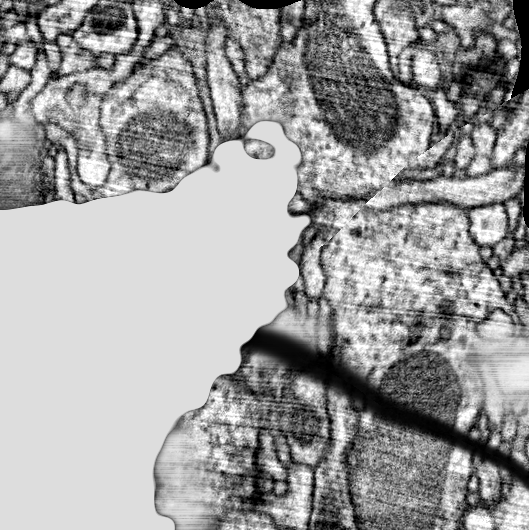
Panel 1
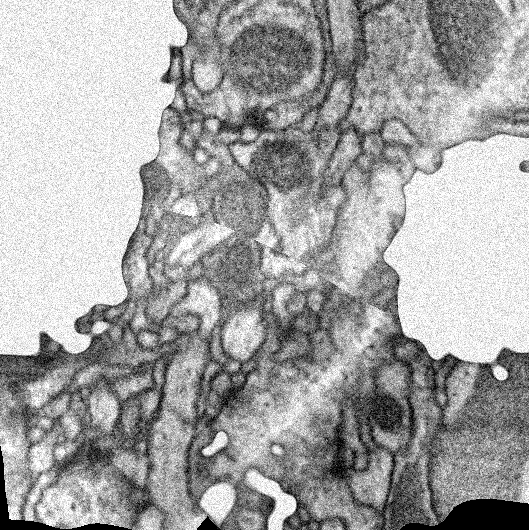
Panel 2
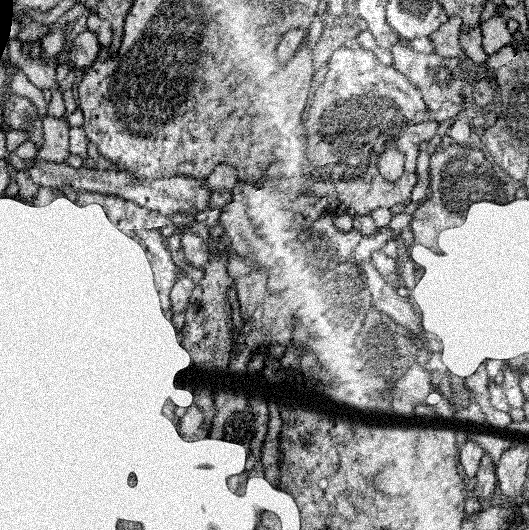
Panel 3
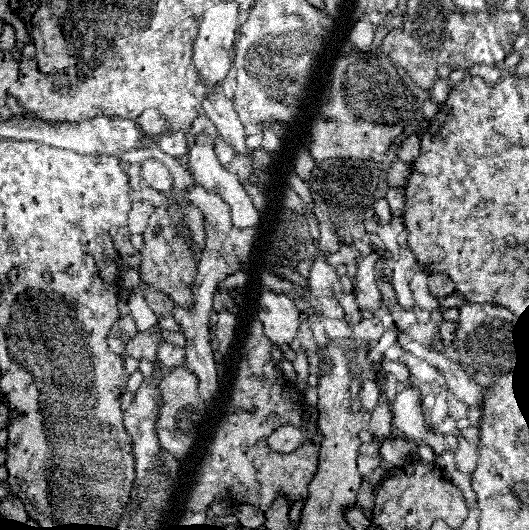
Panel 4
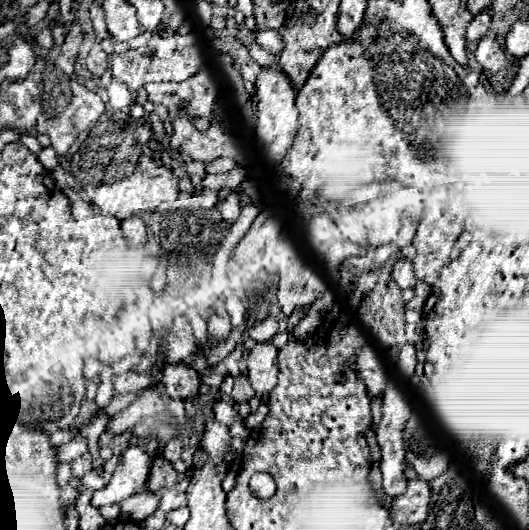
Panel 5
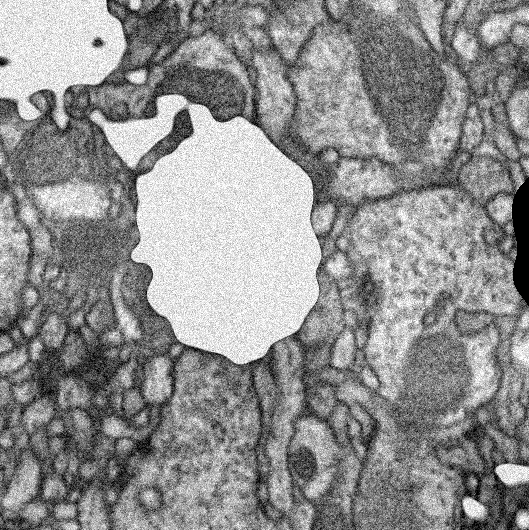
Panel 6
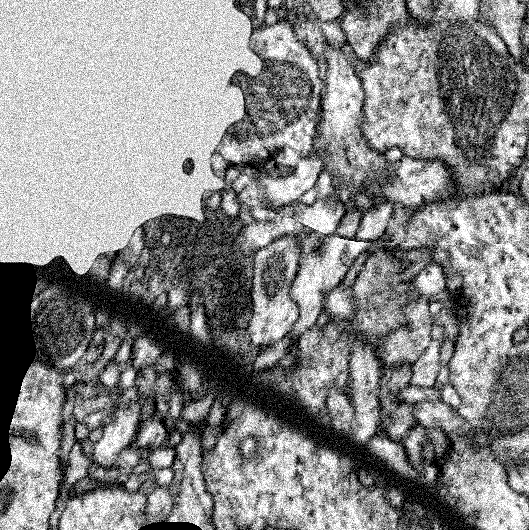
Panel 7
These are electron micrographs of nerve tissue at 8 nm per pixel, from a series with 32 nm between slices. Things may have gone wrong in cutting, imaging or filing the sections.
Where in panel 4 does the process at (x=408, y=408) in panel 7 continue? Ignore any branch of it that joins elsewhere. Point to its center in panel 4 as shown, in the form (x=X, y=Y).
(x=168, y=355)

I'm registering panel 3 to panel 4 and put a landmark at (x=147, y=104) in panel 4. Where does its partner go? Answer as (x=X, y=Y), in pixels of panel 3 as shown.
(x=218, y=158)

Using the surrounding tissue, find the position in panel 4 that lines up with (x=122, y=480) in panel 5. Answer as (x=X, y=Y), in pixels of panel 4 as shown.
(x=417, y=425)

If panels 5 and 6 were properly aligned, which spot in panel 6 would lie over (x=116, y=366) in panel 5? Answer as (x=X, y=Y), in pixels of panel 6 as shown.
(x=10, y=376)

